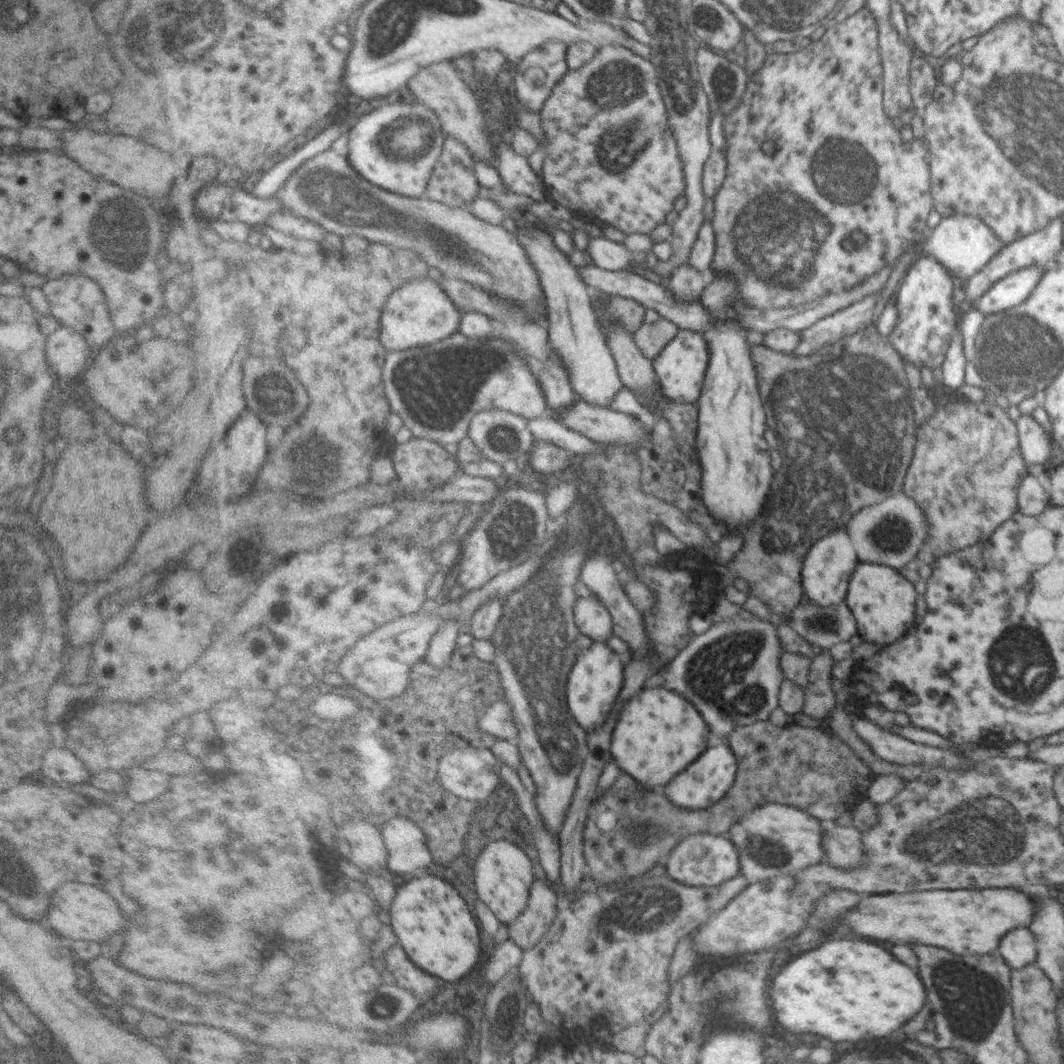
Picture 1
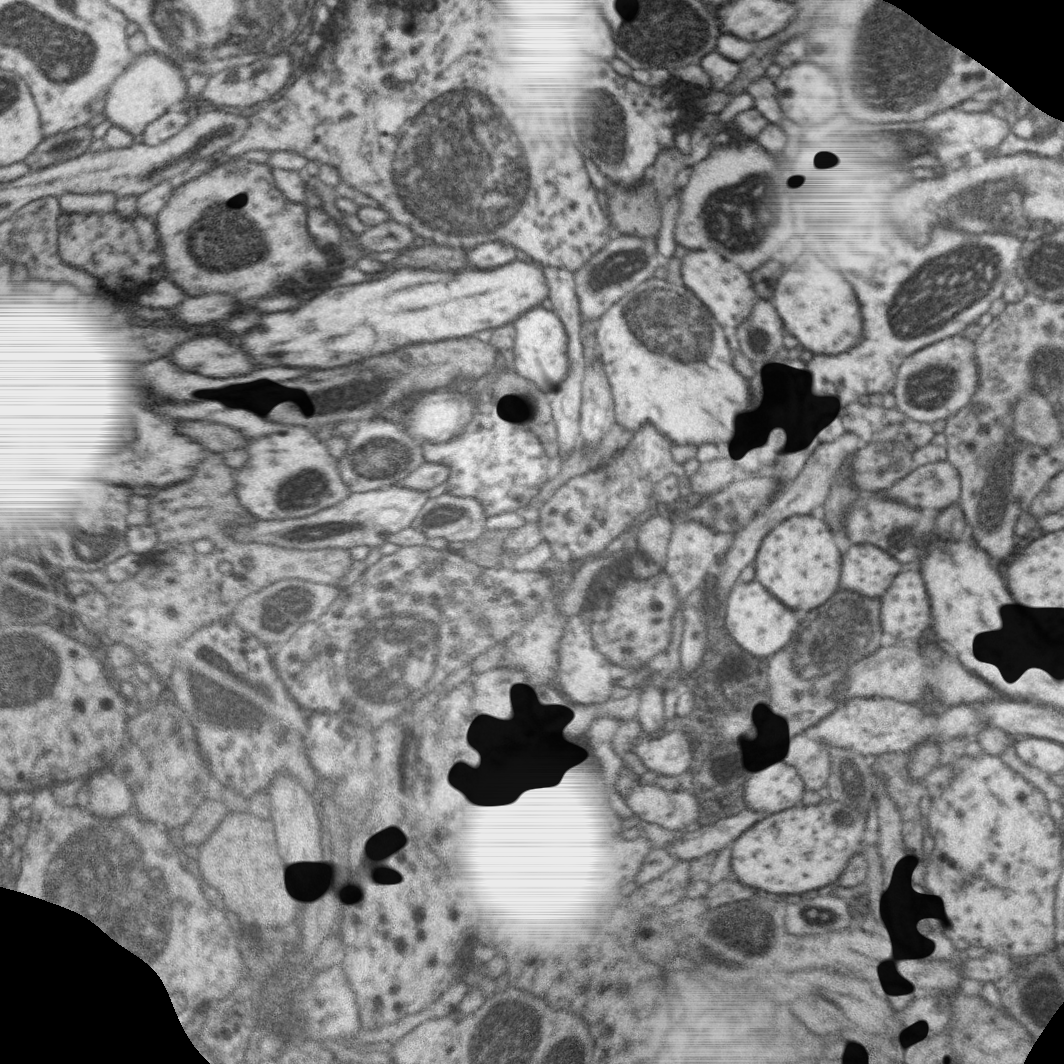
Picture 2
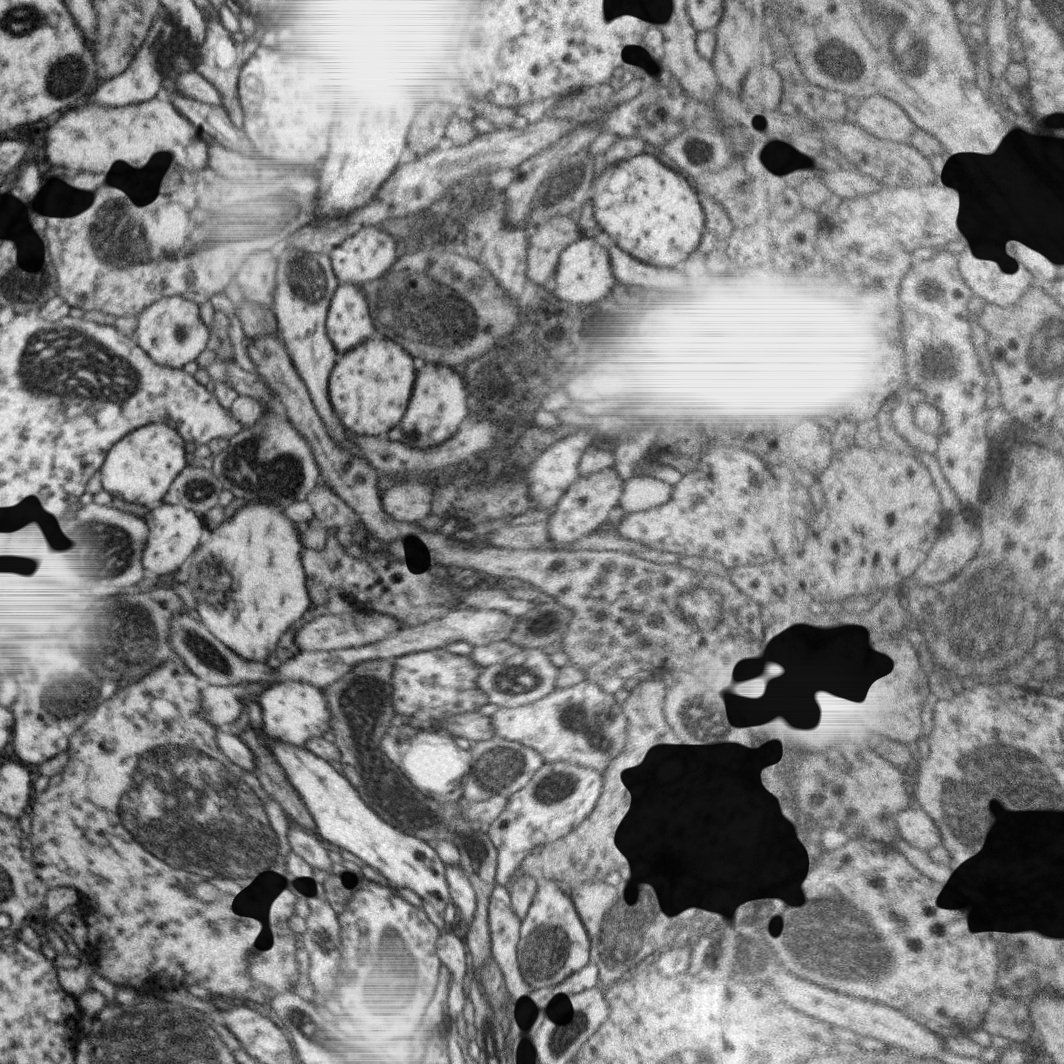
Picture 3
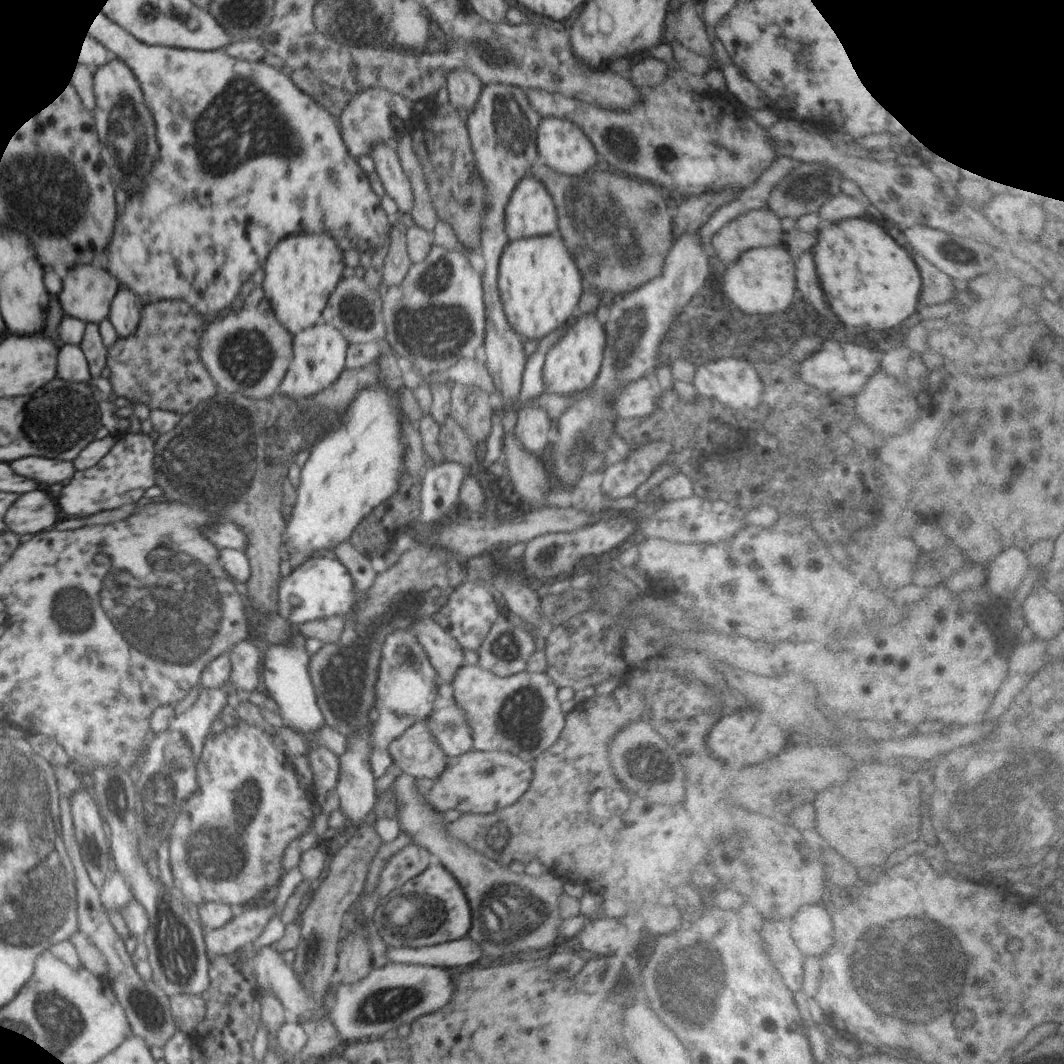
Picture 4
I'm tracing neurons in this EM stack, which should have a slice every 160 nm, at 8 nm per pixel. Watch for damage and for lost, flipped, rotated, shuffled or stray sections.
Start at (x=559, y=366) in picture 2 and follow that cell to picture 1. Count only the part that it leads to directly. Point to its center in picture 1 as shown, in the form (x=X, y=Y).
(x=679, y=367)

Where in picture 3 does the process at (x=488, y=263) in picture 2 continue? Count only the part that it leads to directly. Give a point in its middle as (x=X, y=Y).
(x=233, y=748)

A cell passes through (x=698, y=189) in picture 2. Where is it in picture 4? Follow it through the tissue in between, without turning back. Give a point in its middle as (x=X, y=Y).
(x=248, y=354)

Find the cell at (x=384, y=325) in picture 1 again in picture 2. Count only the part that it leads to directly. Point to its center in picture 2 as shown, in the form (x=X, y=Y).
(x=286, y=484)

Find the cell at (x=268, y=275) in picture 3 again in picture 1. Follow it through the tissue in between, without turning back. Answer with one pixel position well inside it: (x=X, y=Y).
(x=842, y=844)

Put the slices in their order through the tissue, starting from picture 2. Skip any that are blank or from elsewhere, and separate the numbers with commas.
2, 3, 4, 1

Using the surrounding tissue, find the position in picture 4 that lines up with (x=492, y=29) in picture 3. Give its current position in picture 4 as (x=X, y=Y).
(x=770, y=21)

